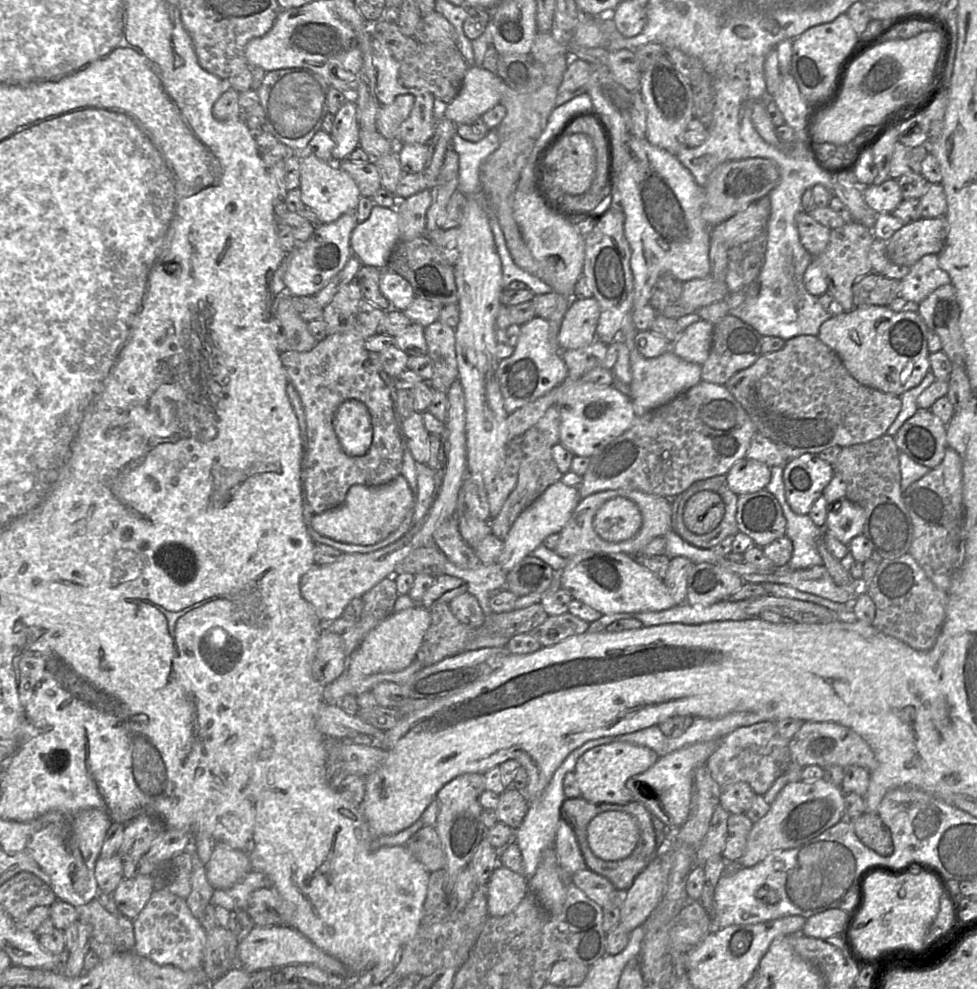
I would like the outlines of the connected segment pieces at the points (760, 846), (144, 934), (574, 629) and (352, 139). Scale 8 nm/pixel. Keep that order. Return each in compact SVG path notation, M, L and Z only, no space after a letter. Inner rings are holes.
M823 778L813 782L788 783L770 804L769 811L753 823L744 854L737 860L741 867L751 867L776 850L796 848L844 819L844 796L840 786Z
M164 888L154 890L145 907L133 921L134 952L164 966L173 965L187 971L203 968L206 931L192 914L186 901Z
M566 612L557 616L548 616L529 634L540 643L541 647L550 647L568 637L586 632L588 625L588 622Z
M348 100L335 114L331 136L334 141L332 162L343 161L359 147L360 124L356 103Z

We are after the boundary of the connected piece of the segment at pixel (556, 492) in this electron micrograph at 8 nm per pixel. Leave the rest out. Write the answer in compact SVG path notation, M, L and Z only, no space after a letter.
M561 480L550 485L518 516L503 542L503 550L498 557L497 564L508 574L518 562L542 545L546 537L561 532L579 501L578 488L568 486Z

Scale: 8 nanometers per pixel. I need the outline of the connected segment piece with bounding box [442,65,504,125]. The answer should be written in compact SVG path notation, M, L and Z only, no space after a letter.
M476 65L468 67L458 94L444 107L442 117L456 125L481 117L500 103L502 82L497 74L487 69Z

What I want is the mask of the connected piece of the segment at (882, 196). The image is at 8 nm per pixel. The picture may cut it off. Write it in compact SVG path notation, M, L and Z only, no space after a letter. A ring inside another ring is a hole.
M893 178L880 185L872 184L861 188L866 204L878 214L891 213L903 200L899 184Z

